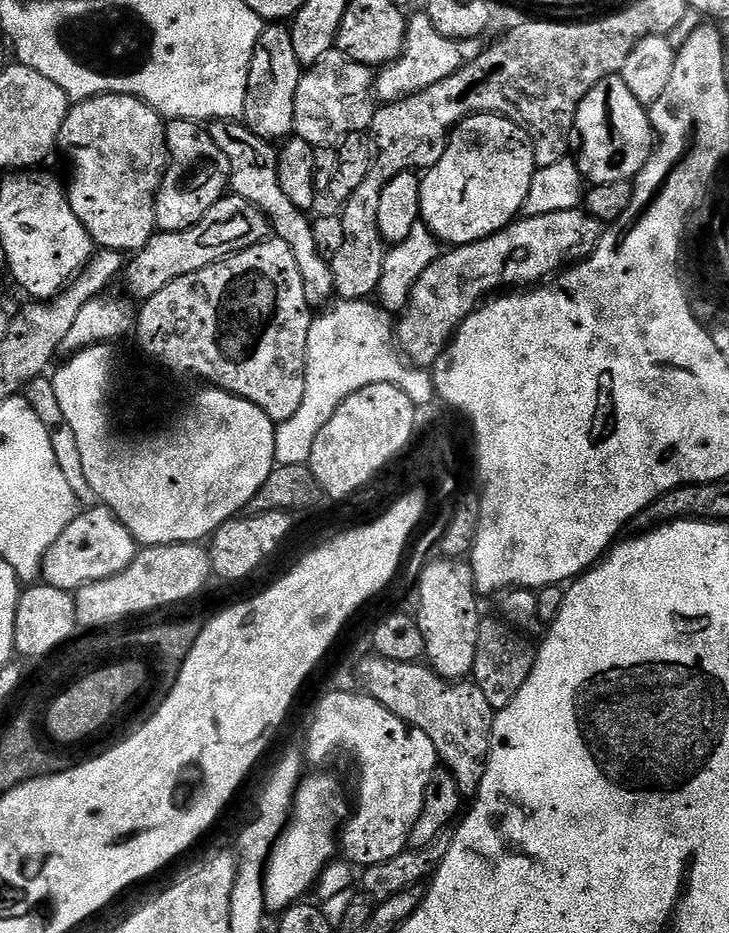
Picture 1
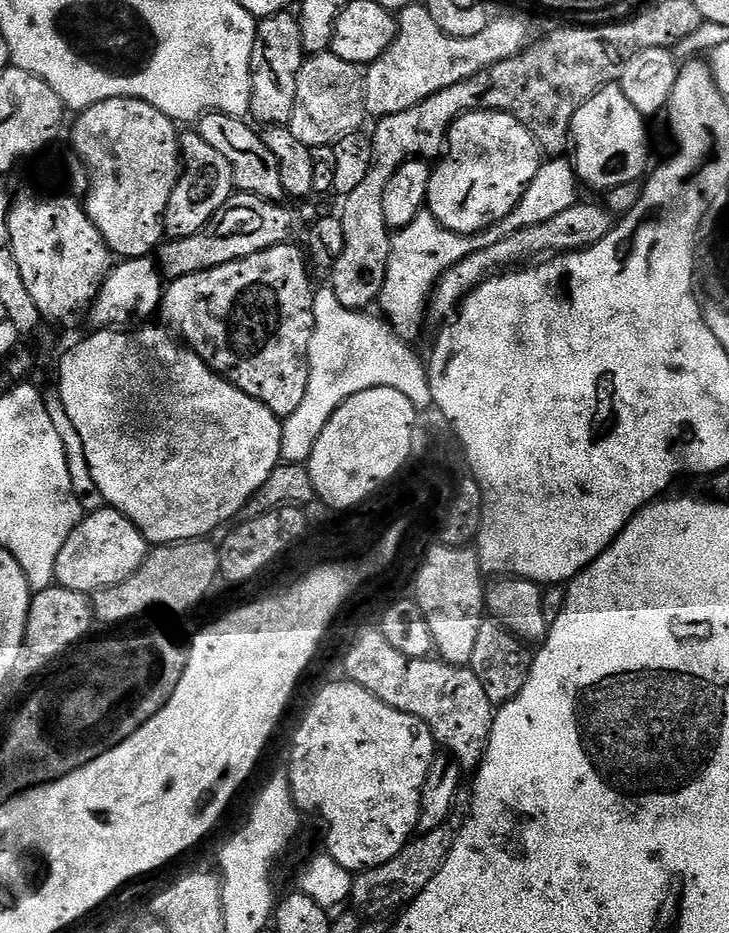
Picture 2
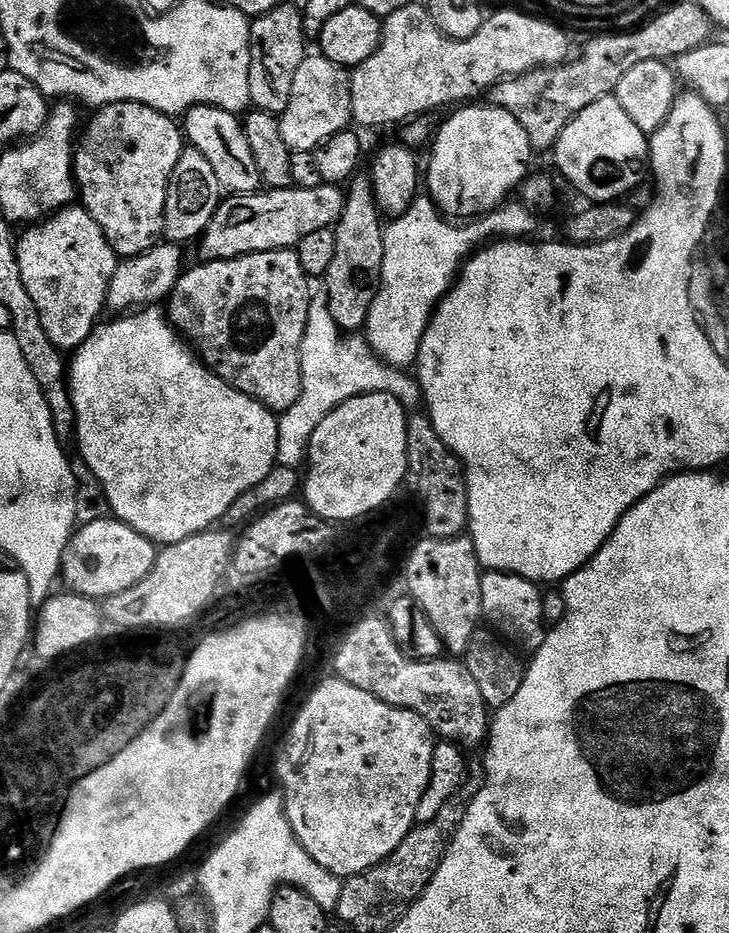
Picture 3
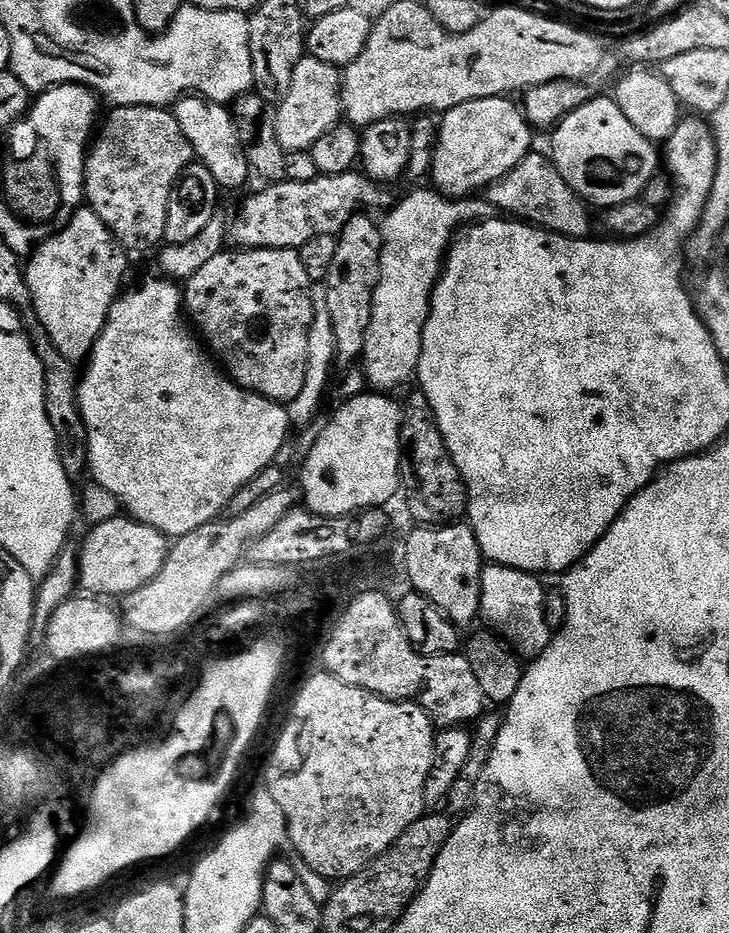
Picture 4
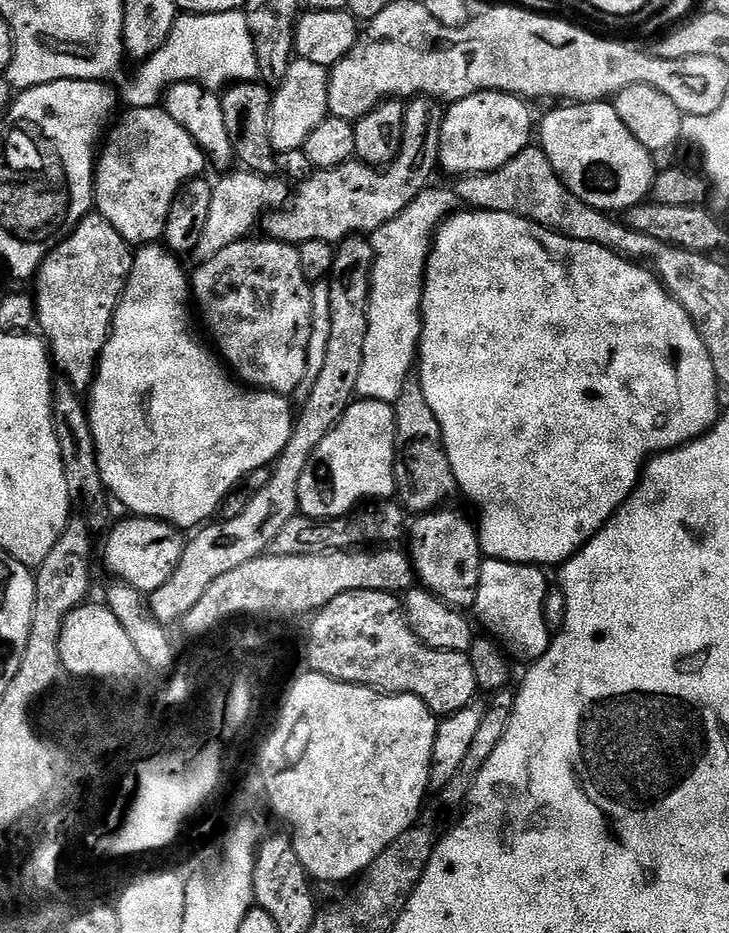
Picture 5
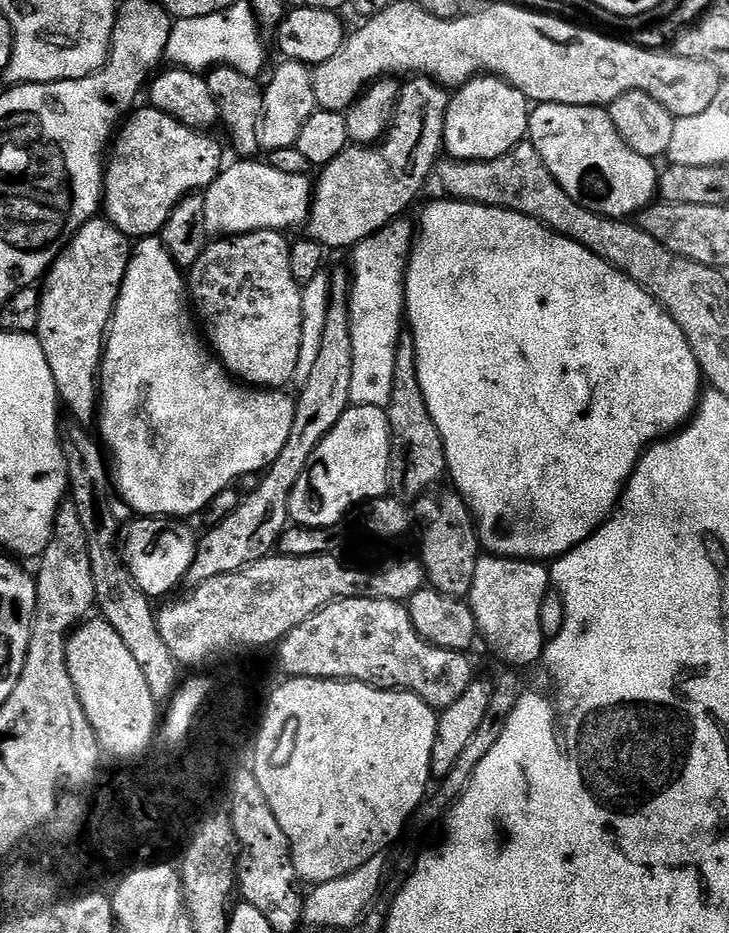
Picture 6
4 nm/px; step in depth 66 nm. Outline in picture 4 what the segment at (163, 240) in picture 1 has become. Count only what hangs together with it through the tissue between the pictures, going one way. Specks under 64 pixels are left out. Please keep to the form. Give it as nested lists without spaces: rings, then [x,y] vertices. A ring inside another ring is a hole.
[[[353,170],[347,172],[346,174],[334,174],[333,176],[315,176],[310,182],[294,182],[290,179],[285,179],[283,182],[272,182],[267,186],[264,186],[264,189],[261,190],[257,196],[252,196],[244,205],[240,208],[240,213],[236,217],[231,217],[230,223],[228,225],[228,235],[227,239],[232,240],[237,249],[243,250],[246,248],[295,248],[299,249],[302,246],[306,246],[306,242],[310,242],[310,238],[318,238],[319,236],[335,236],[339,237],[340,232],[346,226],[346,222],[350,222],[350,218],[354,218],[357,214],[363,213],[365,210],[372,210],[368,208],[384,208],[387,209],[389,205],[393,203],[392,196],[387,187],[381,186],[376,183],[374,180],[368,179],[367,176],[361,174],[359,171]]]

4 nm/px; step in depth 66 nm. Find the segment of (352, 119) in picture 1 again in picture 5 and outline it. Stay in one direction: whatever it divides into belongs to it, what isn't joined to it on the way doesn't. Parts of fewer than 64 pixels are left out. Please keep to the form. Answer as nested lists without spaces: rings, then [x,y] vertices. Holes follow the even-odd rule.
[[[293,59],[286,78],[275,89],[270,110],[270,142],[276,152],[303,148],[306,138],[330,115],[328,111],[329,69],[314,62]]]

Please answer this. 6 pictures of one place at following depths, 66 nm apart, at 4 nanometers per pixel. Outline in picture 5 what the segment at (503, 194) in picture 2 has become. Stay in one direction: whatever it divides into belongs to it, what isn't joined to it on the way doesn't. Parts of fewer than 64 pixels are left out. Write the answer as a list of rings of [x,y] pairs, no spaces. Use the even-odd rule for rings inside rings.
[[[475,92],[470,98],[462,98],[447,105],[444,120],[440,123],[439,167],[445,168],[452,178],[459,178],[476,176],[479,172],[493,172],[506,166],[510,158],[522,154],[522,150],[533,143],[534,120],[532,124],[532,112],[527,106],[521,97],[512,96],[508,92]]]

